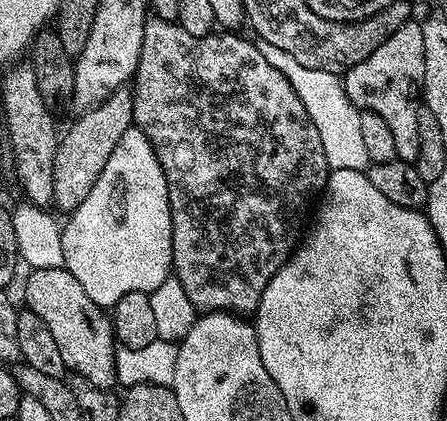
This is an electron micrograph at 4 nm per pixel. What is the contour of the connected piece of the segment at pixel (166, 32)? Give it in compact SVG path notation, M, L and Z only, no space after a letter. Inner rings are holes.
M153 16L147 17L144 24L144 40L140 48L140 60L132 79L132 93L134 125L139 126L144 136L148 136L148 140L153 144L154 154L160 160L164 180L168 184L168 200L172 216L173 273L180 280L180 284L184 284L184 292L188 292L188 300L192 300L195 310L250 316L257 311L260 296L272 280L272 276L276 276L276 272L290 259L299 245L306 209L309 208L310 201L312 206L316 196L323 193L328 167L324 156L324 144L320 144L320 132L314 126L311 111L300 97L295 83L288 81L276 68L272 68L272 64L264 60L264 56L253 41L250 43L248 39L237 38L234 34L237 33L222 32L219 38L211 37L209 40L203 40L196 36L188 36L184 28L180 28L173 22L166 22L162 18Z

